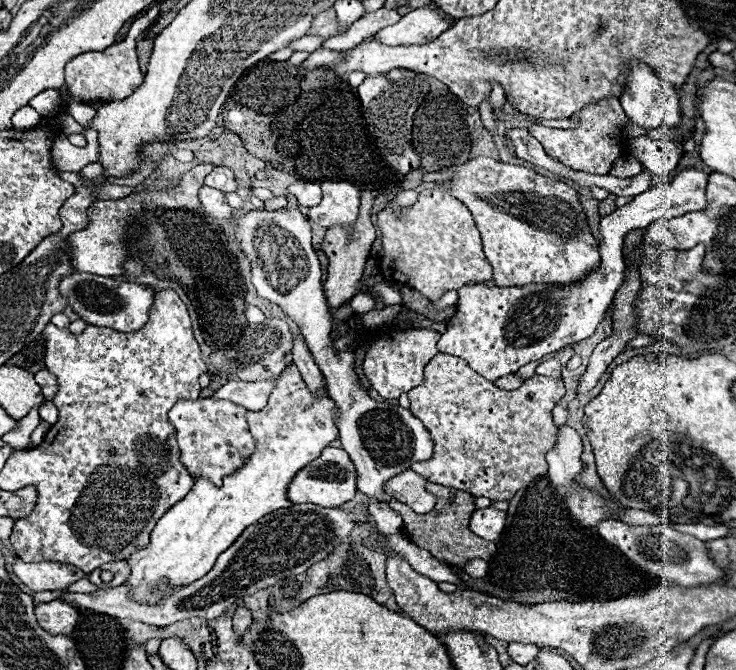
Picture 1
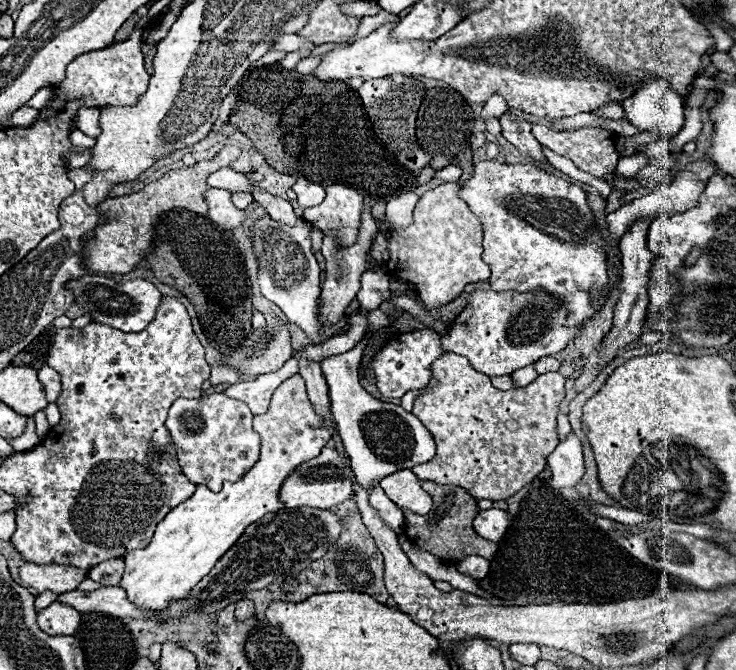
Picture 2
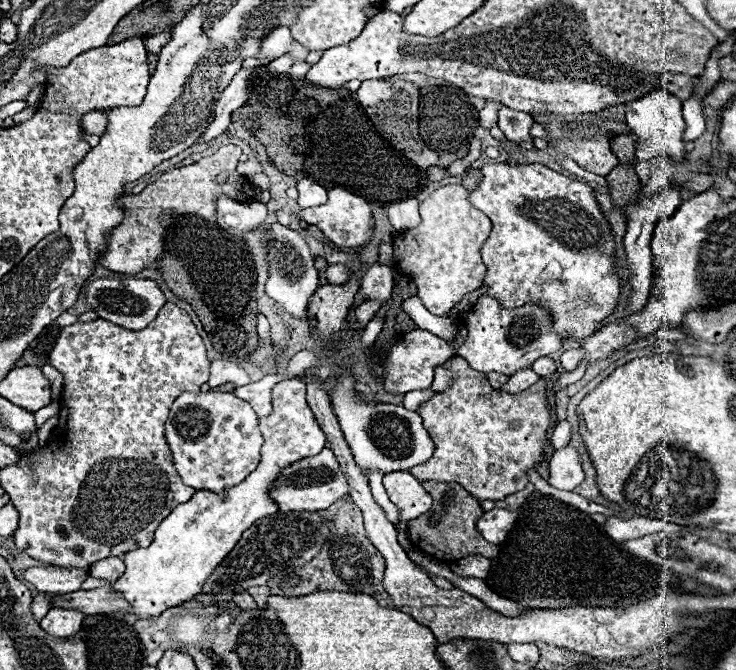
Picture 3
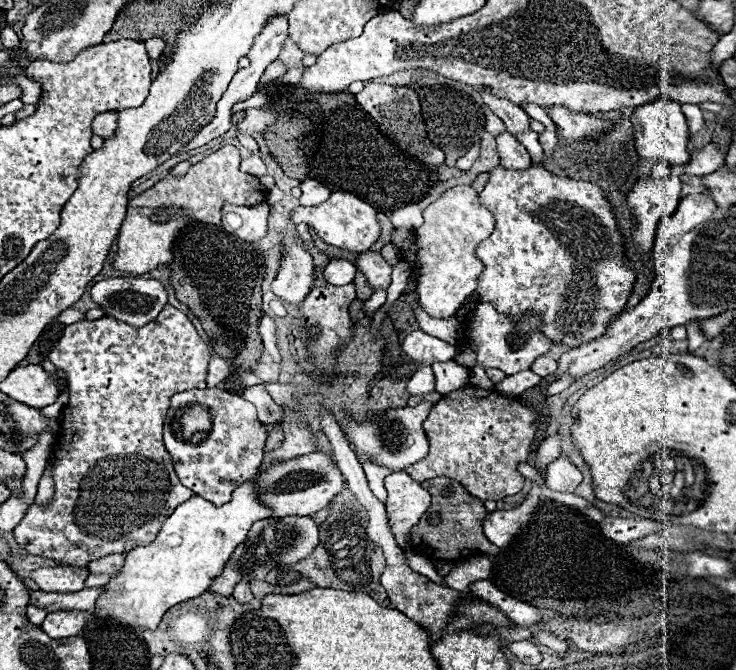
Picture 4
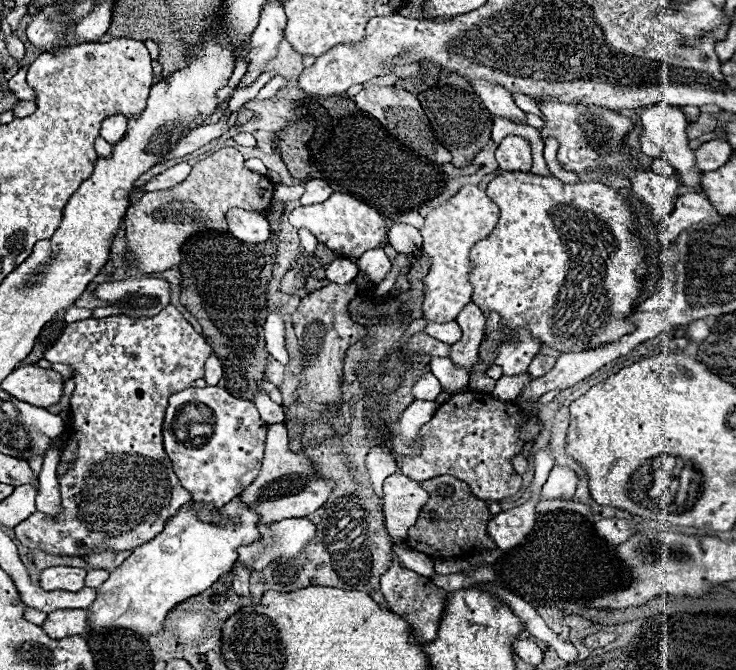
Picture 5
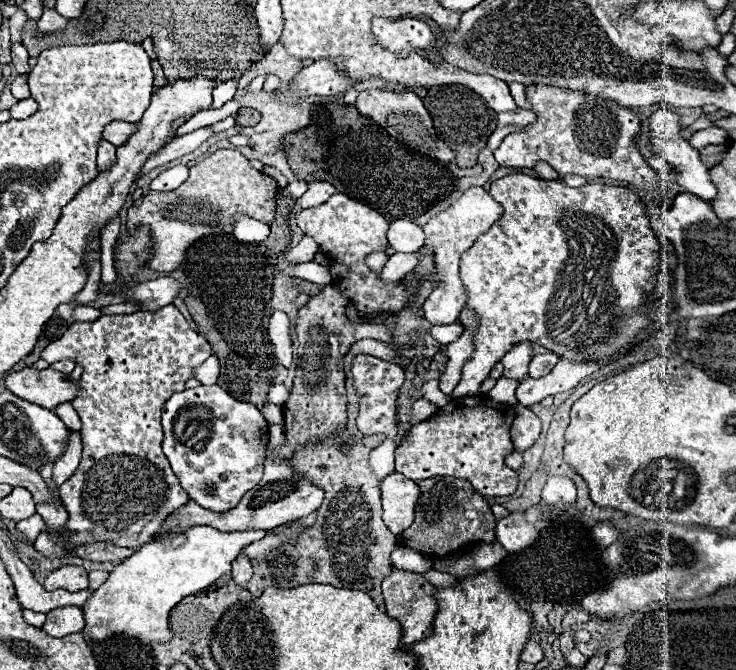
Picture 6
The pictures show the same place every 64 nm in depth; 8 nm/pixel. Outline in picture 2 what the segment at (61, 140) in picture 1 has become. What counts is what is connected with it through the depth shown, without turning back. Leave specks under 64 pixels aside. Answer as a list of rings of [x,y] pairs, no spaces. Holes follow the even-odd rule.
[[[80,108],[76,114],[76,128],[82,130],[86,136],[96,138],[100,134],[100,126],[98,126],[98,116],[100,116],[100,108]],[[86,150],[86,152],[82,152],[82,154],[76,154],[76,152],[68,154],[68,156],[66,156],[66,166],[68,166],[68,170],[72,170],[72,168],[80,168],[80,166],[86,166],[90,154],[92,154],[90,150]]]

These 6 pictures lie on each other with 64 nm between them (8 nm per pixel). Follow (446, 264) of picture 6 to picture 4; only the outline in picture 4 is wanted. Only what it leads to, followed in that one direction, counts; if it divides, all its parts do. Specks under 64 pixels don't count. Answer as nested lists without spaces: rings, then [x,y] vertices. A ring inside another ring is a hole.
[[[470,186],[448,188],[436,202],[432,202],[424,212],[424,224],[416,228],[416,240],[412,246],[400,252],[400,258],[408,262],[418,276],[418,298],[420,306],[434,318],[452,318],[462,302],[478,288],[478,276],[484,270],[484,264],[476,258],[476,248],[486,240],[494,230],[494,216],[478,202],[478,192]]]

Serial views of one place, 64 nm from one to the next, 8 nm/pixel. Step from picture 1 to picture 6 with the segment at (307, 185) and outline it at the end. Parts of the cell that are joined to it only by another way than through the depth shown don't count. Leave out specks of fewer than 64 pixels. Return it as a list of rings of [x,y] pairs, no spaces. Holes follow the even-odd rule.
[[[312,182],[312,184],[308,184],[308,190],[304,192],[304,196],[298,202],[302,208],[314,208],[318,204],[324,204],[334,192],[336,192],[336,188],[332,188],[332,184],[328,184],[328,182]]]

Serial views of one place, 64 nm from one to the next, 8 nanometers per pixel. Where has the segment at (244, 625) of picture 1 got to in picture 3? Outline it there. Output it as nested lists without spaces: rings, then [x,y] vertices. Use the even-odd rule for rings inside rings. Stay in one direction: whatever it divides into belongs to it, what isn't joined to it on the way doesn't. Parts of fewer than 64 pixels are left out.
[[[240,592],[236,598],[234,598],[234,602],[238,604],[238,608],[240,610],[256,610],[256,602],[254,602],[254,598],[248,594],[248,592]]]

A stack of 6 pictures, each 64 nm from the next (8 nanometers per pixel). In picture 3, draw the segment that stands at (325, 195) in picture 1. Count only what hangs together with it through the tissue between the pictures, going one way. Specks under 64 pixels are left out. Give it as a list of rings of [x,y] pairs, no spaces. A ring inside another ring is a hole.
[[[332,188],[328,190],[328,200],[322,206],[316,208],[306,208],[298,212],[298,218],[316,226],[332,244],[336,246],[346,246],[346,248],[360,248],[366,246],[372,238],[374,232],[374,222],[372,222],[372,208],[368,202],[356,194],[352,194],[346,188]]]

